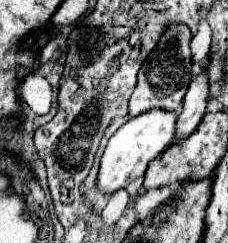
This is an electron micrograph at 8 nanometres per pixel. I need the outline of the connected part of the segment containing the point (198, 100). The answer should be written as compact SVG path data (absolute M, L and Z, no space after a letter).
M200 73L196 79L192 79L188 93L182 101L182 111L176 119L176 133L174 139L186 139L194 133L198 123L202 121L208 105L208 79L206 73Z

